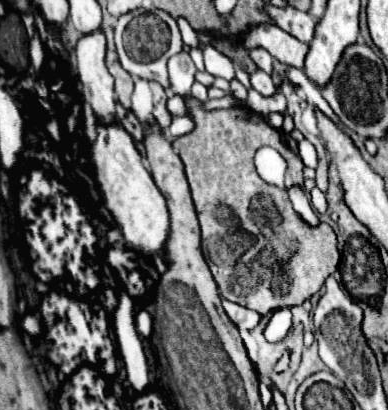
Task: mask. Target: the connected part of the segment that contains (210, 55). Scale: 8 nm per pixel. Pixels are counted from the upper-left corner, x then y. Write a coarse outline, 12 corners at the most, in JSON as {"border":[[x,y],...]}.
{"border":[[215,46],[203,50],[205,70],[225,80],[235,78],[235,64]]}

